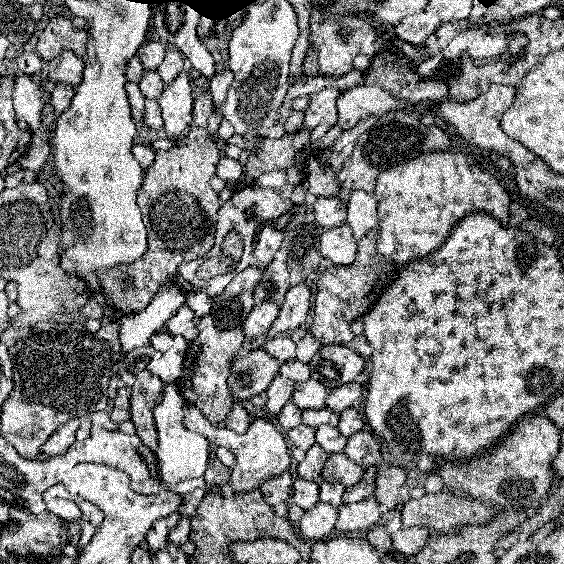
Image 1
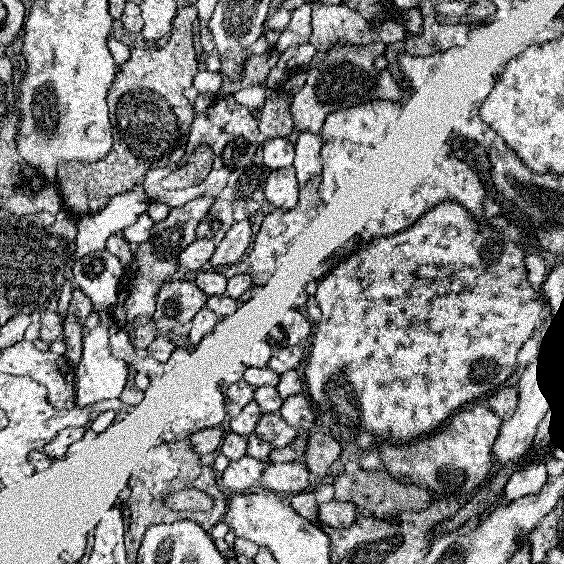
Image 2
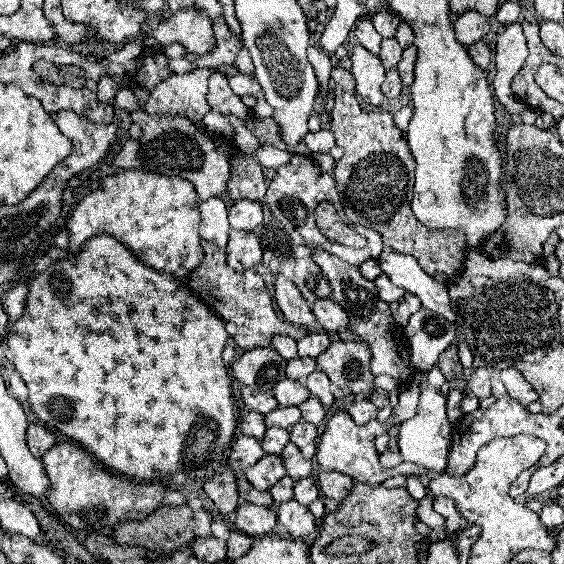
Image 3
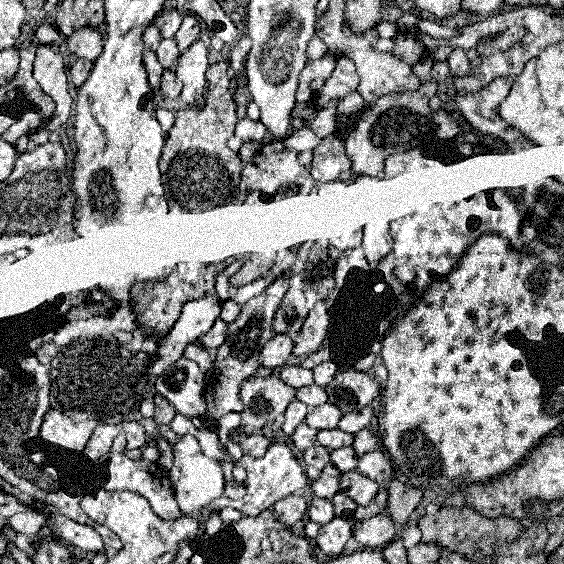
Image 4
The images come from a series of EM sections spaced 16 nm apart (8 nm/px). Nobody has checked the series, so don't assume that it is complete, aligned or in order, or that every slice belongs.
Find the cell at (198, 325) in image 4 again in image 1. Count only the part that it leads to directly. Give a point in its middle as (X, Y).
(136, 330)

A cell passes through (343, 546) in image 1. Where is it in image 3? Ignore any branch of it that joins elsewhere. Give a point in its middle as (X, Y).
(270, 563)

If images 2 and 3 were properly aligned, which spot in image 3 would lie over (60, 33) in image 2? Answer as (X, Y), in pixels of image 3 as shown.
(458, 104)

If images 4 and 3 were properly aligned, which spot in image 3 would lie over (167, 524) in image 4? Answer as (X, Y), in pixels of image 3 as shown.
(461, 480)

